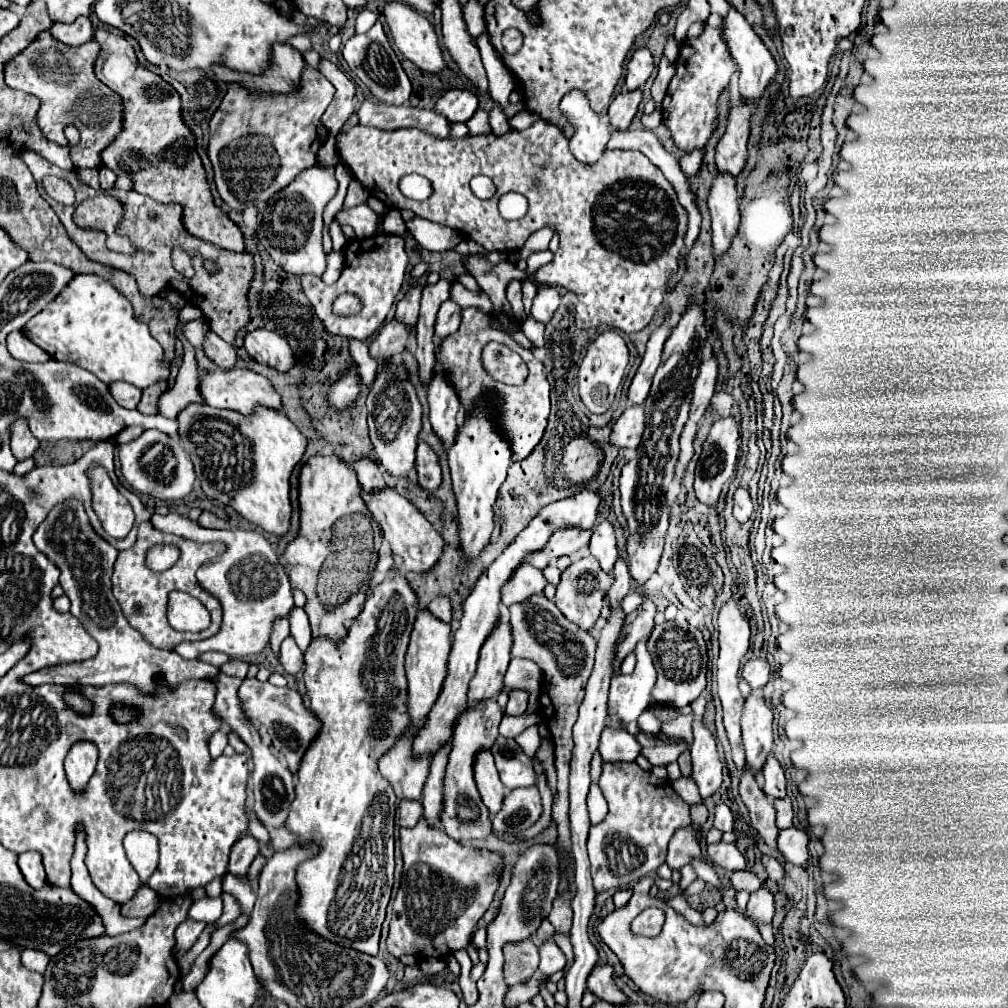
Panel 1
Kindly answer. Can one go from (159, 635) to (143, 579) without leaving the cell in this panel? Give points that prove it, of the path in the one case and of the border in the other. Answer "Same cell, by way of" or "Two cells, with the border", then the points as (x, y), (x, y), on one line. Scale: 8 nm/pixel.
Same cell, by way of (155, 637), (155, 617), (147, 601), (141, 590)

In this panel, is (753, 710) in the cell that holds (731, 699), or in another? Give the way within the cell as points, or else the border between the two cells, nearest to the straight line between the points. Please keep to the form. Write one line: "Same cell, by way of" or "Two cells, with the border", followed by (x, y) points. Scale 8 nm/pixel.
Two cells, with the border (745, 699), (743, 713), (741, 716), (741, 738), (743, 741), (747, 768)

